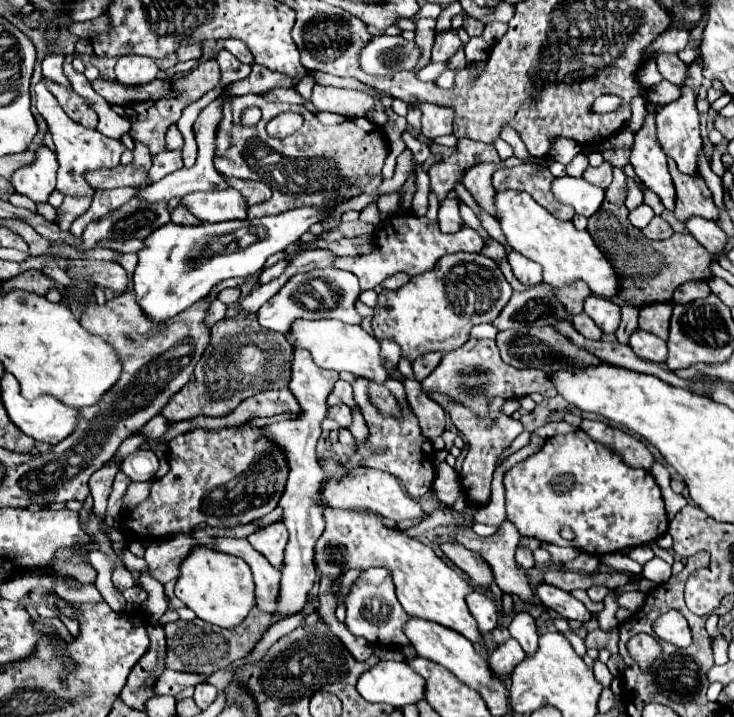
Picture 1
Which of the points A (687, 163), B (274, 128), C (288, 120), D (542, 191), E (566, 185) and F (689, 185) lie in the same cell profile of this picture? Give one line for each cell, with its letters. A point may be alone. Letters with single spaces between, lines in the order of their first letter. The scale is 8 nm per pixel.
A
B C
D
E
F

